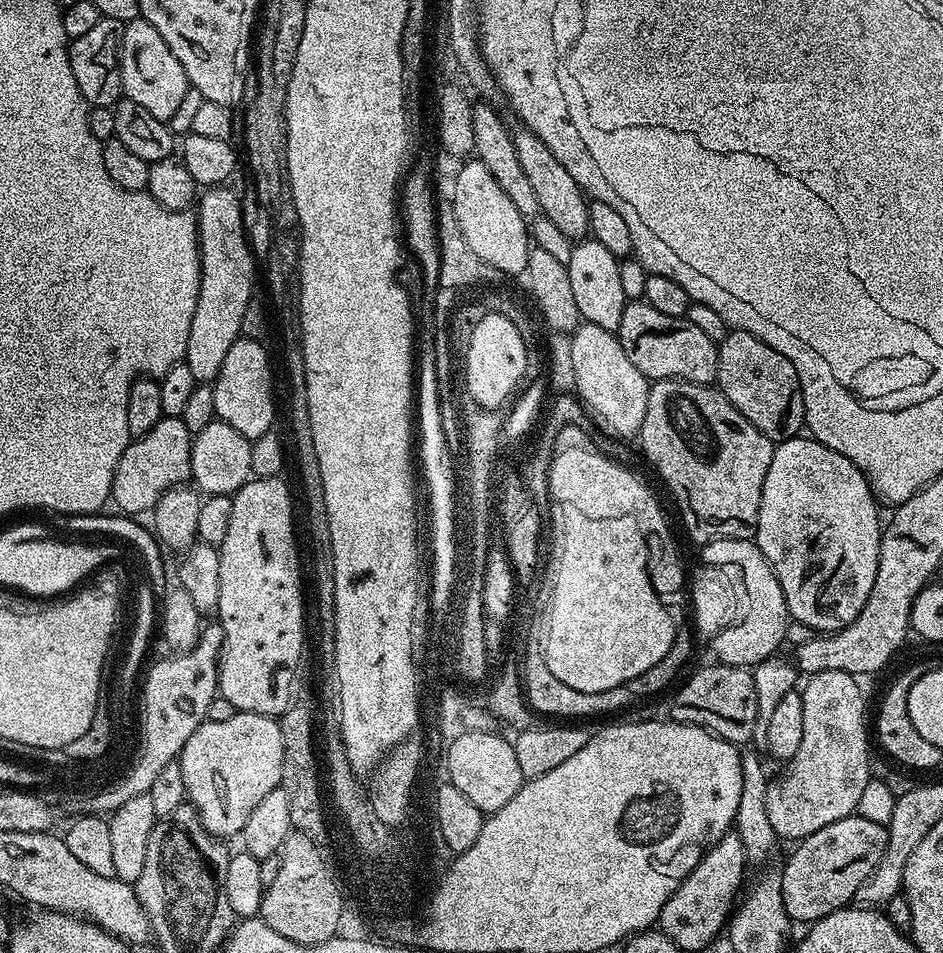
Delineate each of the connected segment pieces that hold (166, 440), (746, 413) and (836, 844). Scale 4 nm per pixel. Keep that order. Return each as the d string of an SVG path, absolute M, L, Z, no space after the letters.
M165 416L156 423L154 430L135 437L122 458L118 458L111 503L116 503L121 513L132 518L139 517L139 512L151 513L166 490L181 487L191 477L190 450L193 435L190 430L186 430L179 416Z
M739 330L729 331L728 335L719 341L716 353L718 354L718 370L715 383L724 393L725 398L732 403L734 410L742 414L742 418L749 420L767 440L773 442L790 440L793 436L801 435L805 427L804 399L798 382L798 374L794 366L790 366L790 358L782 358L782 354L774 350L774 346L766 346L766 342L754 338L754 334Z
M855 814L822 826L805 840L799 841L792 857L779 873L781 878L782 902L792 922L801 920L804 926L826 918L826 914L847 908L855 901L858 886L874 874L874 866L882 862L882 854L888 841L887 827L870 822Z

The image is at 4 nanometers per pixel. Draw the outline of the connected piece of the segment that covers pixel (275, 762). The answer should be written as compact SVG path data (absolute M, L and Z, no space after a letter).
M237 712L226 722L205 720L190 734L180 752L184 795L200 816L202 826L217 838L239 837L254 806L280 787L283 736L280 720L253 712Z

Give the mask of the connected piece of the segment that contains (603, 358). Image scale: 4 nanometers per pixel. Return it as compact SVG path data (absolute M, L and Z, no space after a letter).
M584 322L575 332L571 333L570 355L574 366L575 395L584 405L593 425L597 424L608 436L613 436L616 440L635 441L642 430L642 422L646 418L646 398L650 381L648 377L630 362L626 350L622 350L622 342L619 335L610 330L602 330L602 326Z

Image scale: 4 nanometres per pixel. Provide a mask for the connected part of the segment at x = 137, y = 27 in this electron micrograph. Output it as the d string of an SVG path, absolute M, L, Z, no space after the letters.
M143 18L127 21L124 26L124 33L120 39L120 86L123 95L127 99L138 102L138 106L143 106L148 113L154 114L154 118L168 122L171 121L174 110L182 103L182 98L186 98L189 90L188 75L186 70L182 70L182 62L174 58L174 50L162 42L162 34L150 26Z

